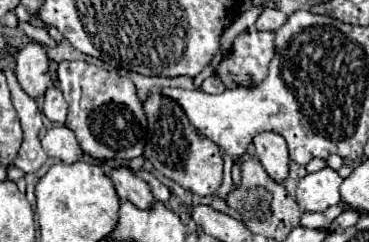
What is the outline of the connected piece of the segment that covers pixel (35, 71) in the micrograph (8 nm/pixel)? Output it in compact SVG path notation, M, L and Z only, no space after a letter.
M38 41L28 43L18 51L16 61L18 61L16 77L22 89L34 99L44 95L50 85L50 73L48 73L50 59L44 45L40 45Z

